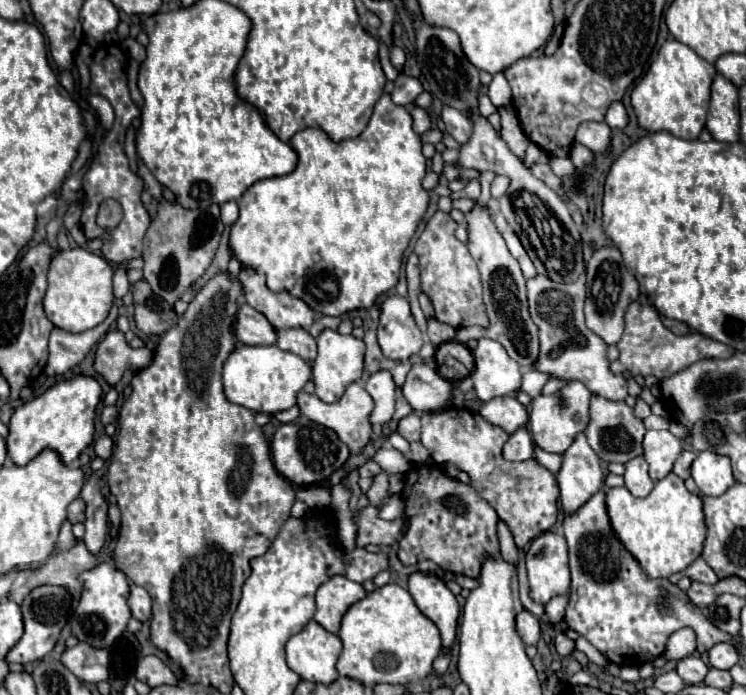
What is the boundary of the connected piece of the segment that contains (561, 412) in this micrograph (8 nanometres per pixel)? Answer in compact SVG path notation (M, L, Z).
M569 382L557 394L549 394L549 396L541 394L533 398L529 410L529 426L535 444L545 452L563 454L575 440L577 432L587 428L589 412L583 412L583 402L589 402L589 390L583 386L583 382Z

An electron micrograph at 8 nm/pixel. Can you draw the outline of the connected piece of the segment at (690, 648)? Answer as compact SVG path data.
M691 628L677 630L669 640L667 640L667 650L661 654L665 660L683 660L695 652L695 632Z

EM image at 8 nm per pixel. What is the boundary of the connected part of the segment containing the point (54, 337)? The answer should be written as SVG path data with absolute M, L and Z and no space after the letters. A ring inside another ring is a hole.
M113 312L111 320L105 320L103 324L91 330L79 332L79 334L73 334L61 328L53 328L51 338L49 338L49 360L47 360L45 372L49 376L57 376L77 366L87 356L87 352L103 338L103 334L107 332L109 324L115 318L117 318L117 312Z

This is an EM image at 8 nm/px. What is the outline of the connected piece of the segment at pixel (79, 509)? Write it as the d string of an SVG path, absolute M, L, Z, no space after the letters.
M81 498L73 500L67 508L67 520L71 524L77 524L77 522L83 522L85 520L85 502Z

